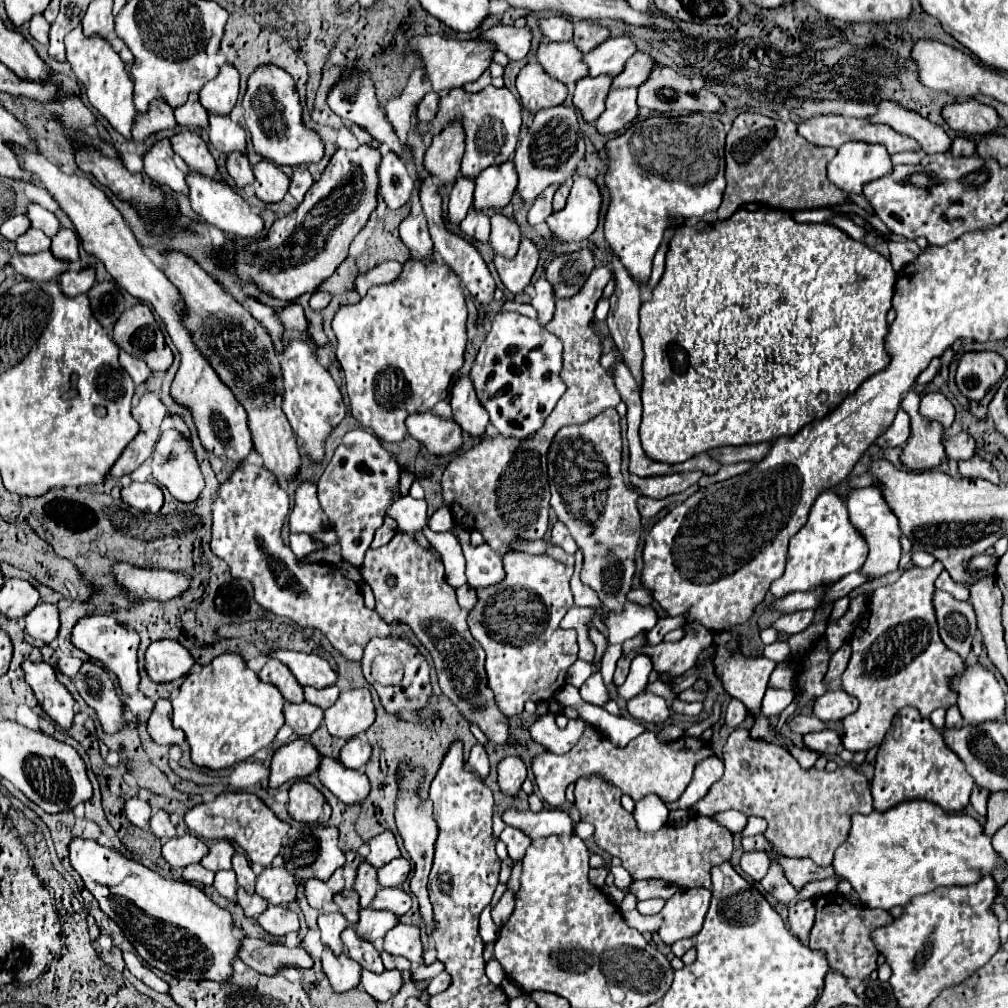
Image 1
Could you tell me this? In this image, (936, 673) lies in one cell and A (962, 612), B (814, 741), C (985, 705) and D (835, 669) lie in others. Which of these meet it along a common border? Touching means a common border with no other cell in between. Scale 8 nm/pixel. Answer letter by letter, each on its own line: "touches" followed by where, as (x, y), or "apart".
A: touches (939, 633)
B: touches (840, 739)
C: touches (949, 681)
D: touches (849, 658)

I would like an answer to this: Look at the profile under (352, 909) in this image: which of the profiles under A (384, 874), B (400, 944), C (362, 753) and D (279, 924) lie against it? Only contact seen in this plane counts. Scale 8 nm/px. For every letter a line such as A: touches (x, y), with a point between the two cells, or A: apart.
A: apart
B: apart
C: apart
D: apart

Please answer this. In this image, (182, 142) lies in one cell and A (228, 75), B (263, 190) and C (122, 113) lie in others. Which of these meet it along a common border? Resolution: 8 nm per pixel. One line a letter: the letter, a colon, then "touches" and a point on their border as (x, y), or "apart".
A: apart
B: apart
C: apart

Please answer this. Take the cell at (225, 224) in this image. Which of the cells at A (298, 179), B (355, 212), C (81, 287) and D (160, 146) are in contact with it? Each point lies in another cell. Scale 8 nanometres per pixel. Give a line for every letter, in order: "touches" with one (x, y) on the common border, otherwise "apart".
A: apart
B: touches (259, 239)
C: apart
D: touches (186, 182)

